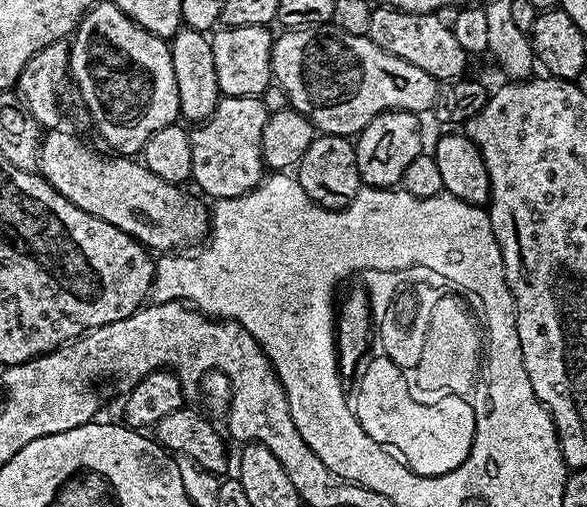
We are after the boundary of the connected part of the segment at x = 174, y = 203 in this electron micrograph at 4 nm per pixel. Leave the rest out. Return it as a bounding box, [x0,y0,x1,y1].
[37,129,211,253]

